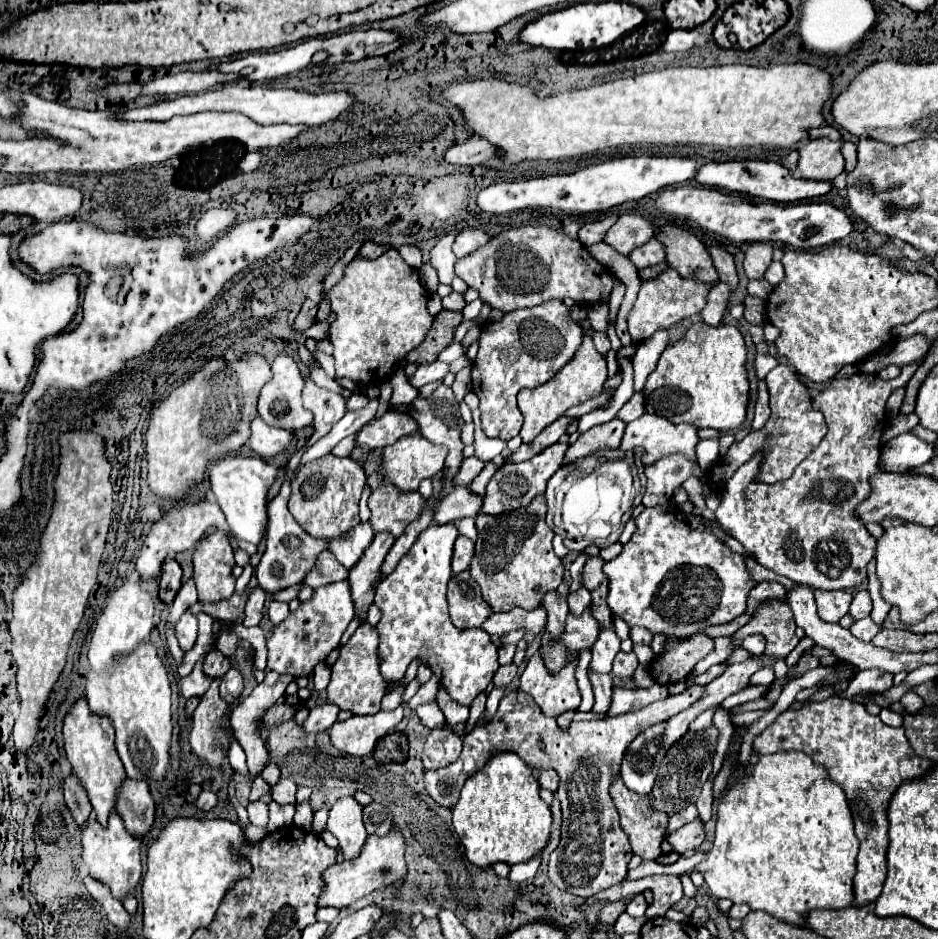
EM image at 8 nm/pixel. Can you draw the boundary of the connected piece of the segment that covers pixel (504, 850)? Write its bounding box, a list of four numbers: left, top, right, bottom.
[454,752,552,866]

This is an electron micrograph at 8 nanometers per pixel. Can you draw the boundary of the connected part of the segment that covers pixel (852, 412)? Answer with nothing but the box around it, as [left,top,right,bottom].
[716,358,922,590]

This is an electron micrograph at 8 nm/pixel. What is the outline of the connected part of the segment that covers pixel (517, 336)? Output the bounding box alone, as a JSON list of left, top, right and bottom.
[472,300,582,440]

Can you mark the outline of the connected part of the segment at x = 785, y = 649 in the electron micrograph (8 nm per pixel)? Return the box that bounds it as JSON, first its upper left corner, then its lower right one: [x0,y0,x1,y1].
[734,598,798,658]

